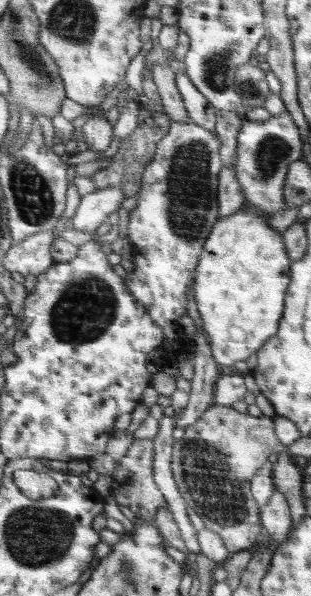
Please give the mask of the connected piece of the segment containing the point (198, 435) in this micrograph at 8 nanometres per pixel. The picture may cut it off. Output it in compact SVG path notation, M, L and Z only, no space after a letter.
M213 404L202 414L201 423L187 426L184 430L182 439L176 442L170 464L181 496L188 508L199 515L206 529L222 537L231 554L249 549L249 546L255 544L262 524L262 520L259 520L259 506L249 490L249 480L253 480L255 472L262 470L271 454L285 452L287 447L275 436L273 418L265 415L253 417L248 412L241 413L231 406Z

